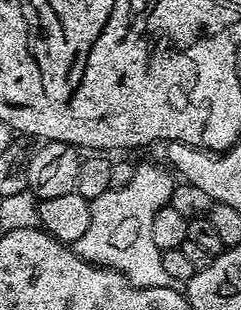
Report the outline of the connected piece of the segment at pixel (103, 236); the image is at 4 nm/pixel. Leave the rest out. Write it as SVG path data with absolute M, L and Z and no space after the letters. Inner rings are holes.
M140 163L136 168L134 177L130 177L130 185L122 185L122 189L102 193L102 197L91 200L90 229L74 245L76 254L81 255L86 261L99 263L101 267L112 267L125 275L135 287L165 287L166 289L181 290L181 283L174 281L170 273L162 266L161 251L154 245L154 213L158 209L168 206L172 190L175 189L177 180L167 166L159 167L156 163Z

